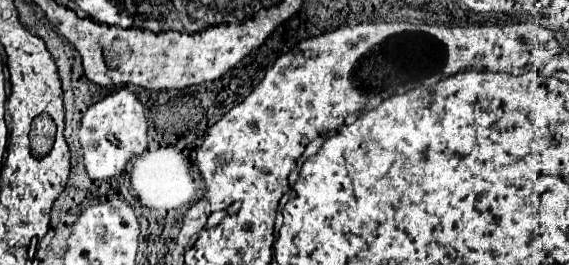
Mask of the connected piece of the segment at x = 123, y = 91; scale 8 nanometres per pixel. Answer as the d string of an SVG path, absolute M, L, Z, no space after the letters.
M126 86L88 106L78 130L78 140L82 144L88 176L92 180L108 180L112 176L118 176L124 170L126 162L132 156L142 154L142 150L146 148L146 128L148 124L144 106L138 96Z

